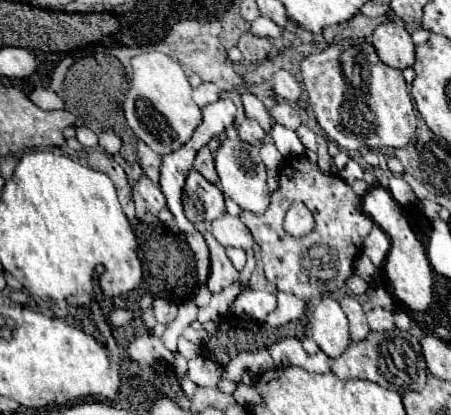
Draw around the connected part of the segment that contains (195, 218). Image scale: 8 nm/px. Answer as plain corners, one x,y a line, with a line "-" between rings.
192,169
186,177
182,189
182,207
192,223
210,223
226,213
220,189
208,183
196,169

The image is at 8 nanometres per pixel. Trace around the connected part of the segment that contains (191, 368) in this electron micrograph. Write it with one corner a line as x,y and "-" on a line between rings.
198,355
188,361
188,369
186,369
184,377
194,381
200,387
216,387
218,379
222,377
222,369
216,361

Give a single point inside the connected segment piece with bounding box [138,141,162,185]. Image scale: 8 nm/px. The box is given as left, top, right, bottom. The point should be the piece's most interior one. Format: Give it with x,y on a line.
150,161

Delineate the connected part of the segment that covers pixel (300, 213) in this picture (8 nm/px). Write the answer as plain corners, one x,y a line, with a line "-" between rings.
302,203
290,205
286,219
284,219
284,229
294,237
302,237
310,233
312,227
314,227
314,219
312,219
312,213
306,209
306,205

